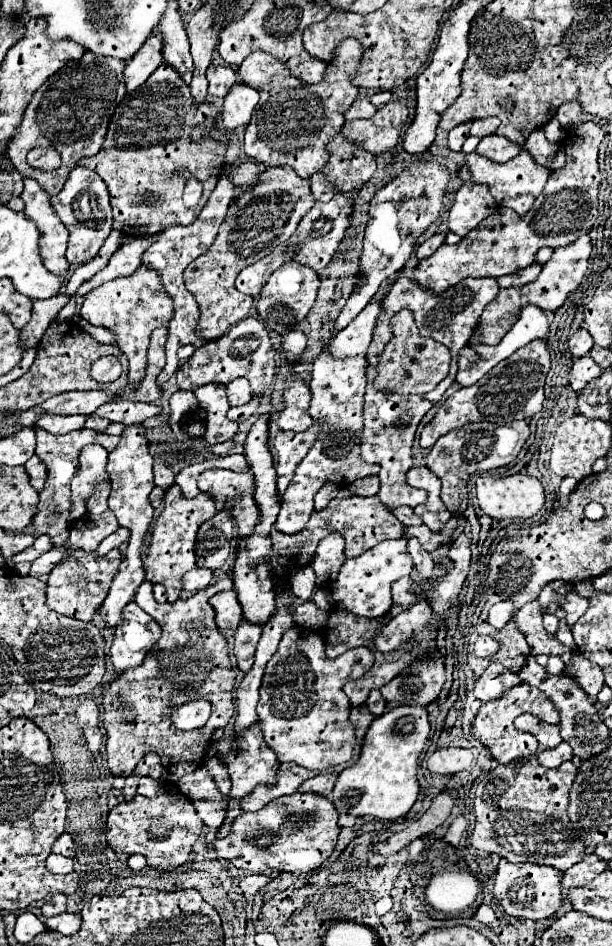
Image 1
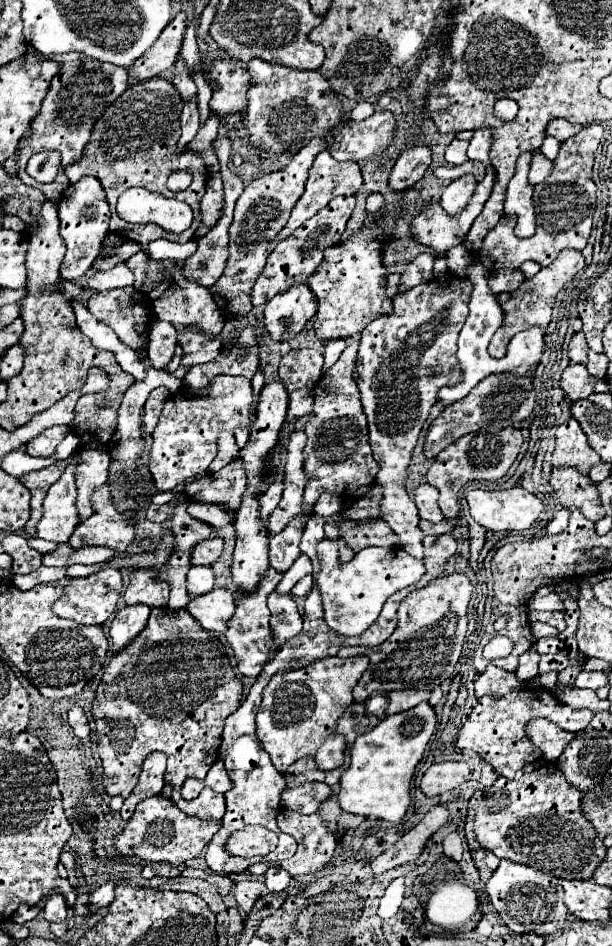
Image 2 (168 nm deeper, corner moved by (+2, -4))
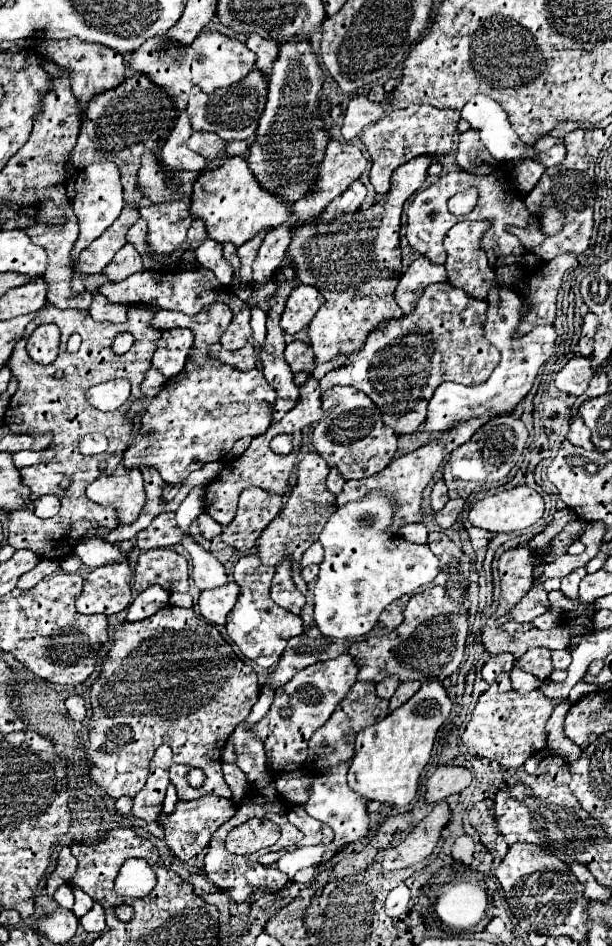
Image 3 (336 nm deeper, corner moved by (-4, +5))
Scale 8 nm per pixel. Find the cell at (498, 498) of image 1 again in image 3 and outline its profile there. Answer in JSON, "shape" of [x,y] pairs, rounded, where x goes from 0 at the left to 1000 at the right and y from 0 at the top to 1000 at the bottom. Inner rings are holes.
{"shape":[[[861,513],[792,525],[766,540],[773,557],[806,563],[838,563],[874,555],[887,544],[887,525]]]}

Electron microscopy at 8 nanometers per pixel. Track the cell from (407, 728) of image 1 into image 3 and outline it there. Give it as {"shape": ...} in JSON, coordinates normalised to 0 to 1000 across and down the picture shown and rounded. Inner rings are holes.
{"shape":[[[698,720],[688,728],[652,749],[636,754],[626,762],[603,771],[593,771],[580,783],[580,800],[570,811],[570,832],[603,847],[623,847],[636,851],[668,851],[685,832],[691,811],[704,800],[714,771],[737,754],[737,739],[717,720]]]}

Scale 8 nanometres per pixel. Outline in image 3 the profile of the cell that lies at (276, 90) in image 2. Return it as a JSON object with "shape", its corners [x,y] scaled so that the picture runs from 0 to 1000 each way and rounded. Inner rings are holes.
{"shape":[[[407,35],[404,37],[404,50],[420,56],[420,73],[426,73],[430,77],[443,75],[443,69],[456,56],[453,48],[446,43],[433,43],[430,39],[420,39],[420,35]]]}

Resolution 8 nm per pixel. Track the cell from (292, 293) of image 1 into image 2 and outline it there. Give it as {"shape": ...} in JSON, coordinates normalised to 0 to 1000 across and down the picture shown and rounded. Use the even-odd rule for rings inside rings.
{"shape":[[[482,300],[462,311],[449,311],[433,321],[433,347],[443,359],[472,359],[489,353],[518,330],[518,315],[502,300]]]}

